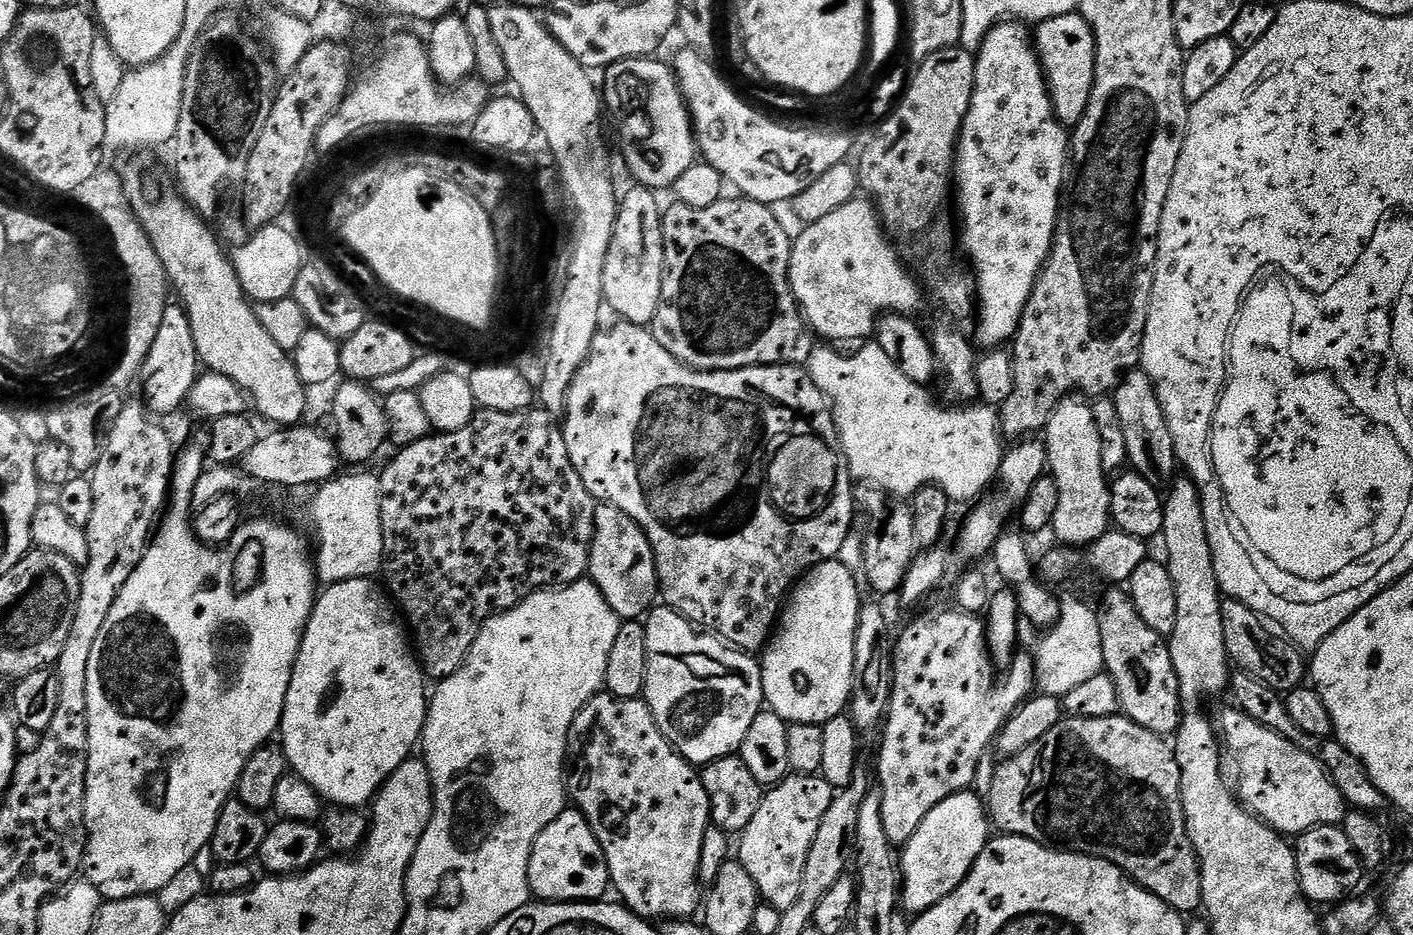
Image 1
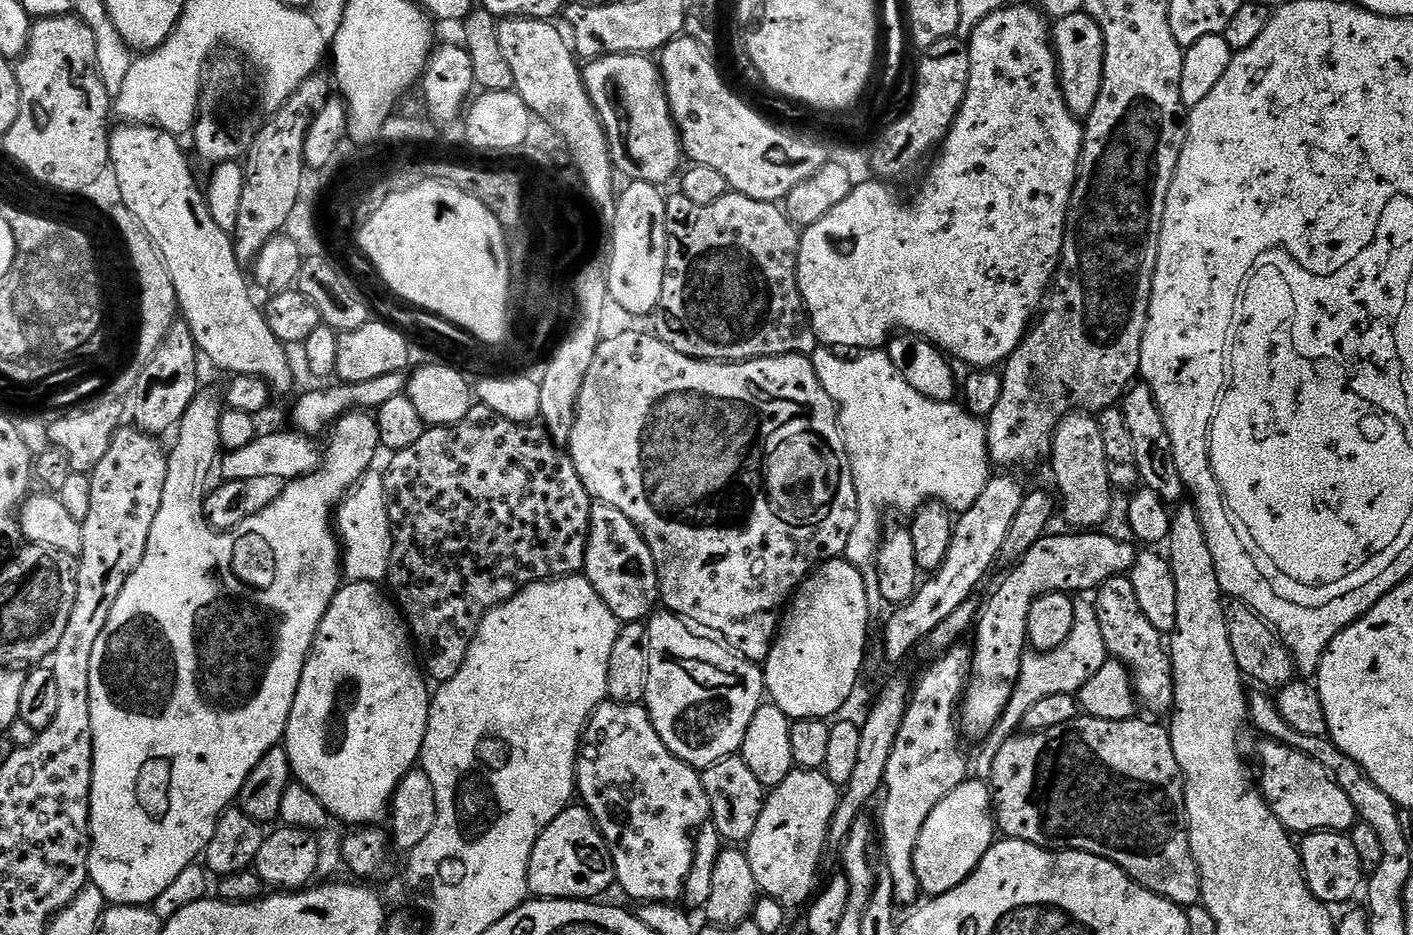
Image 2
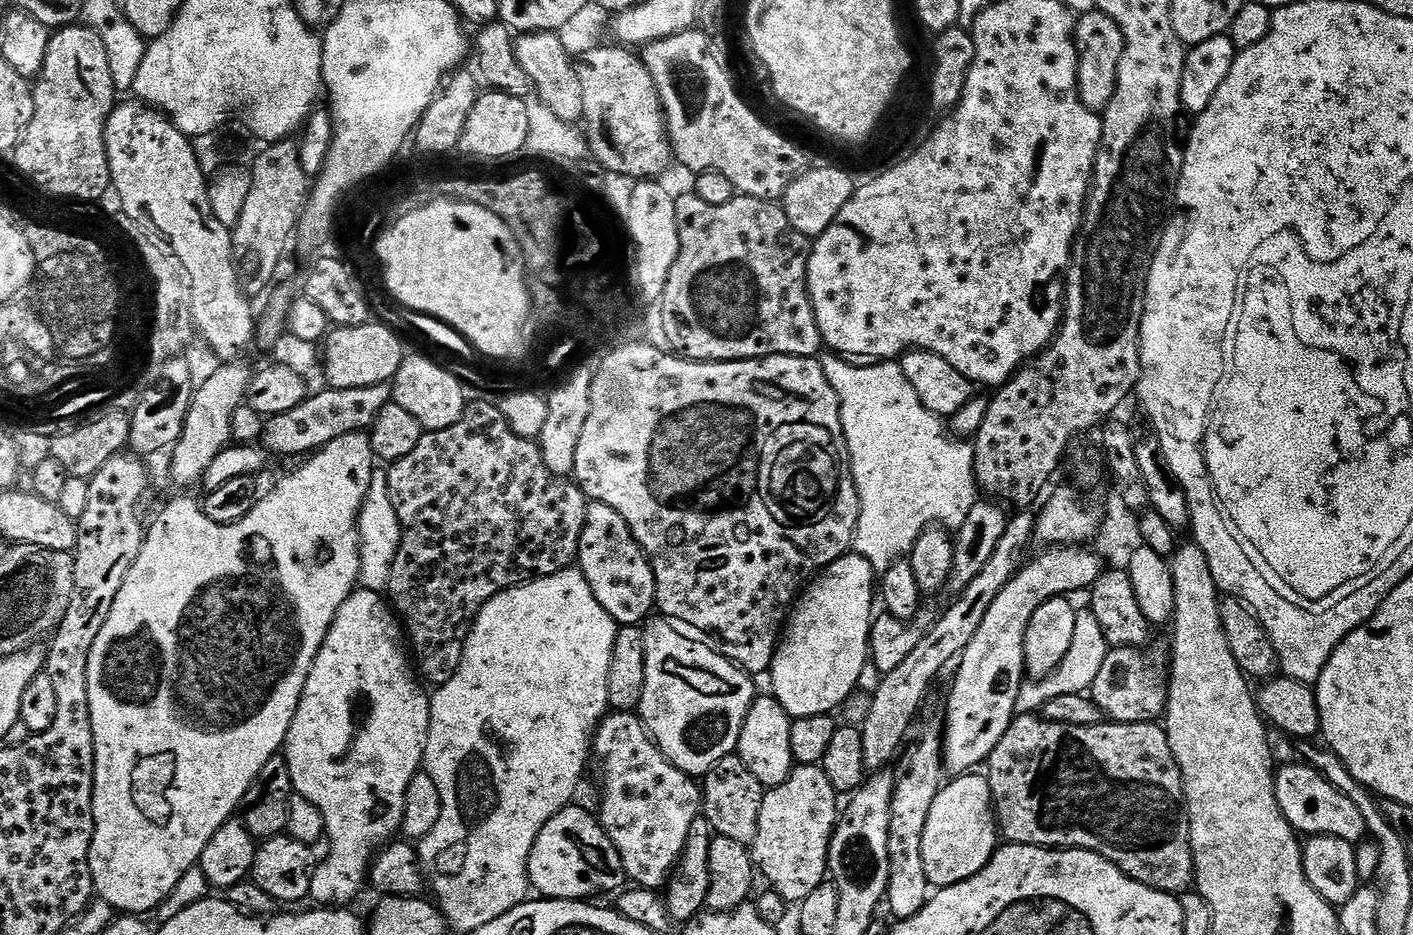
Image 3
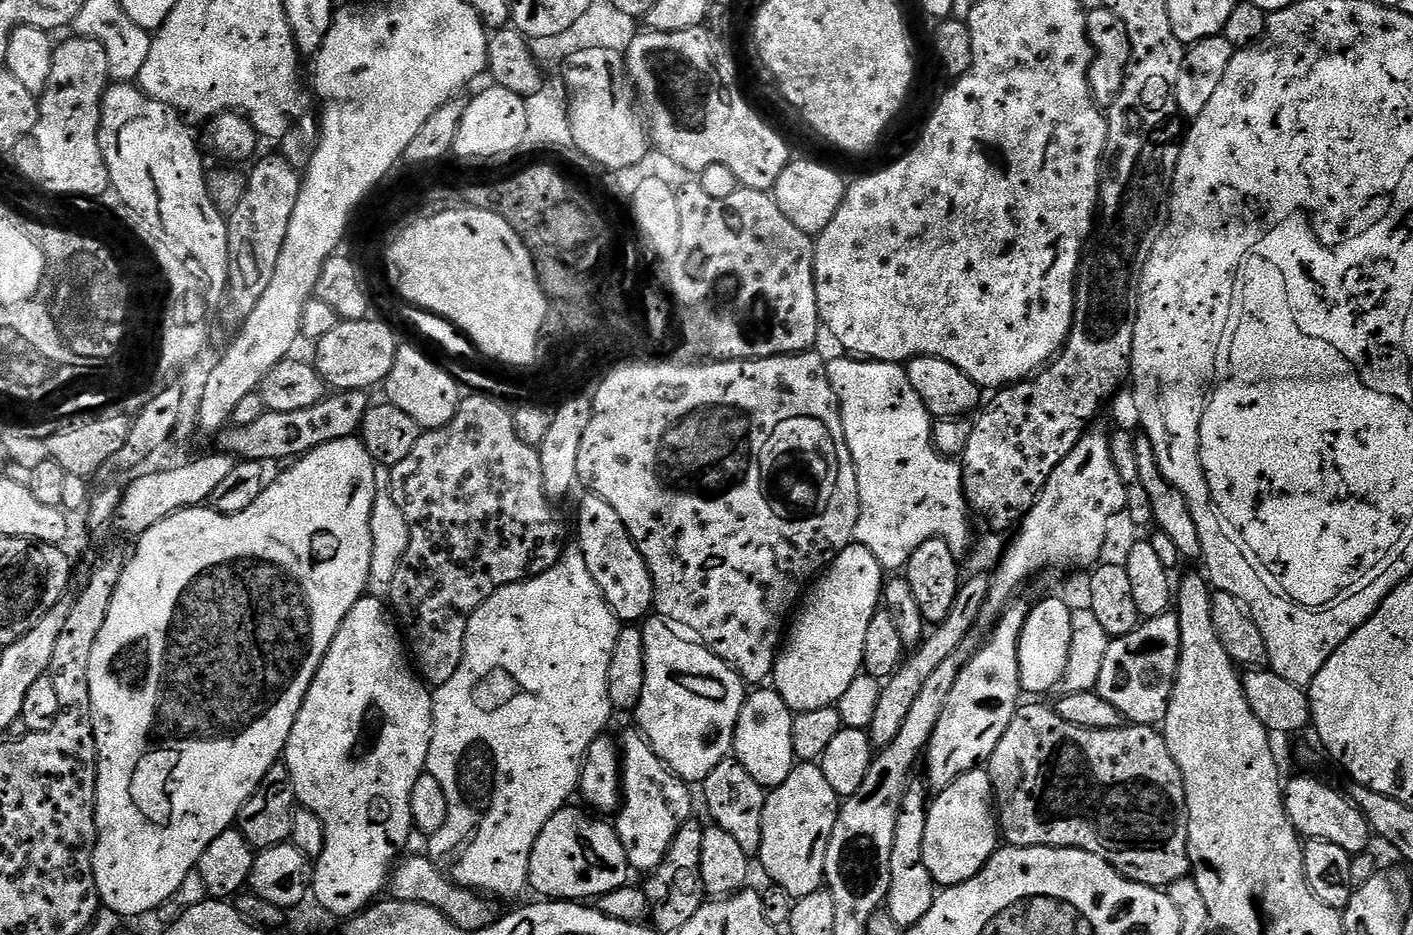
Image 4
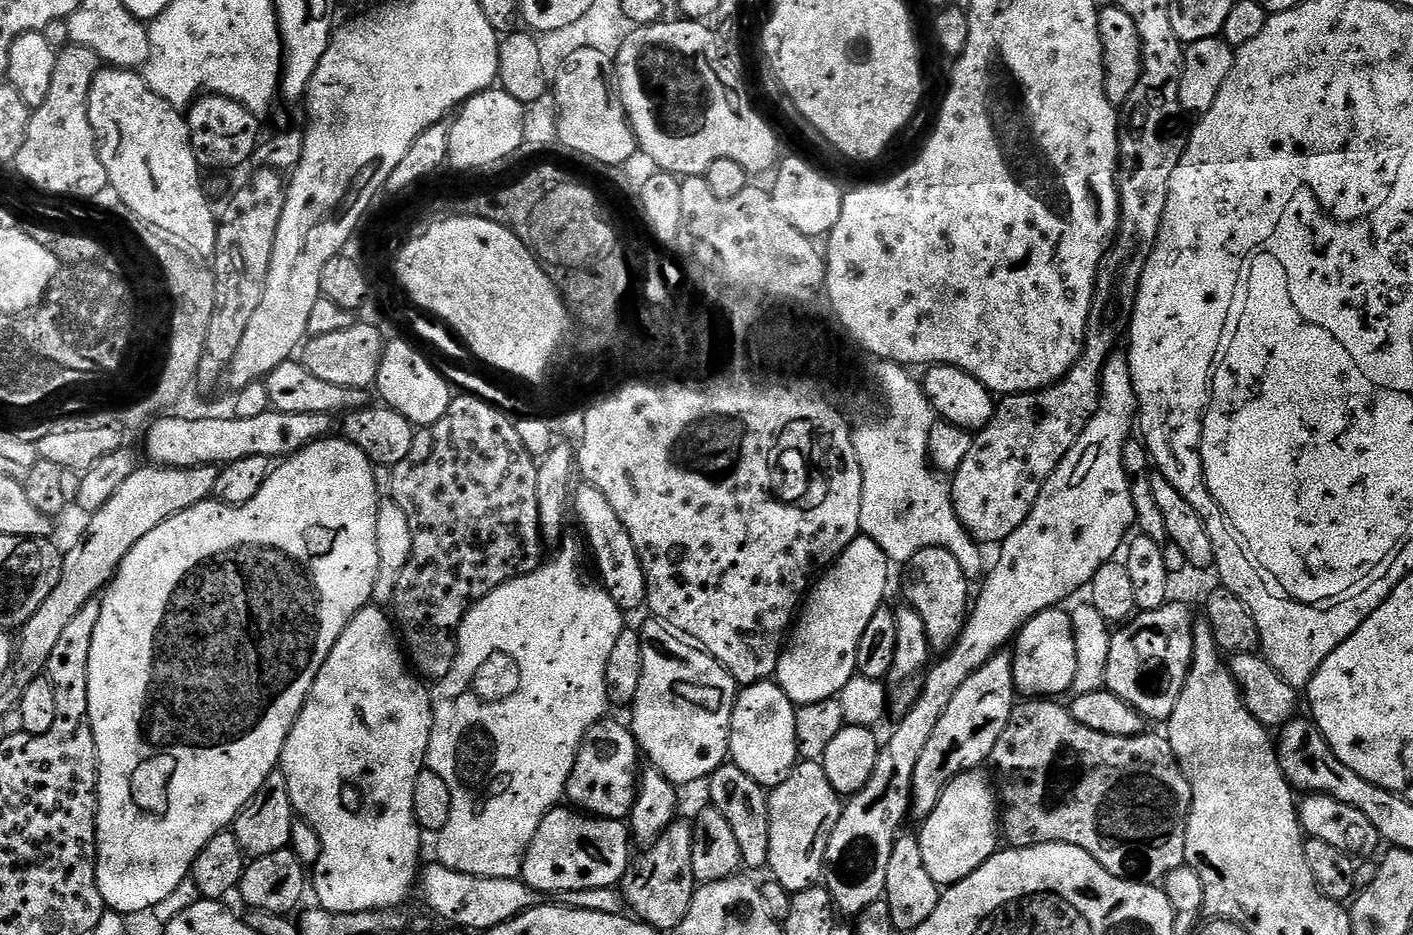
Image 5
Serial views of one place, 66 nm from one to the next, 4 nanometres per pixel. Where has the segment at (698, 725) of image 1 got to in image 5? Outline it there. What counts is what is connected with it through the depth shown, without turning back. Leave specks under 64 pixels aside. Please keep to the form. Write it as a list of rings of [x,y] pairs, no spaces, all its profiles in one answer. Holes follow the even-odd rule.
[[[648,618],[639,629],[642,642],[642,682],[638,682],[635,704],[631,705],[630,727],[637,745],[651,767],[659,770],[670,783],[696,784],[707,781],[729,759],[728,735],[738,695],[738,685],[709,652],[681,638],[655,618]]]

